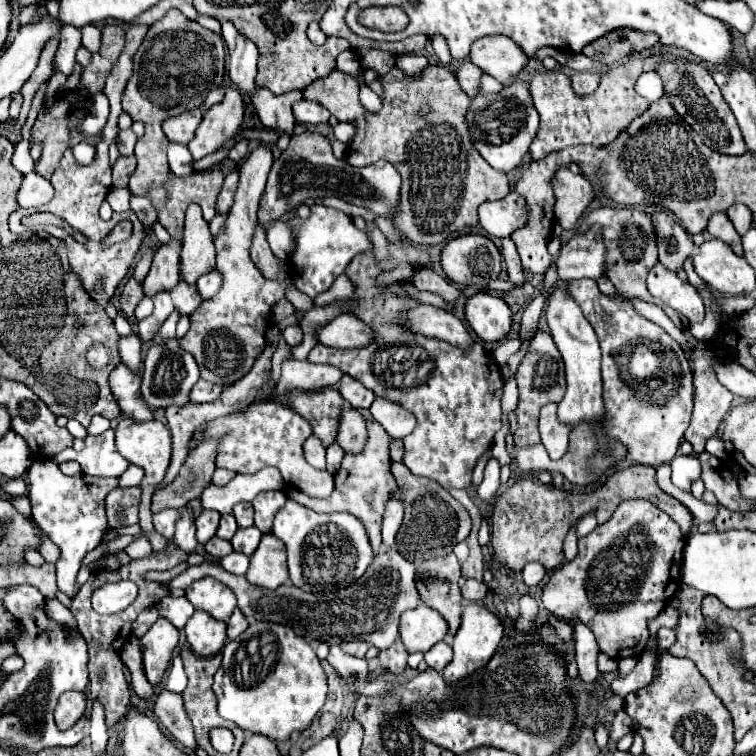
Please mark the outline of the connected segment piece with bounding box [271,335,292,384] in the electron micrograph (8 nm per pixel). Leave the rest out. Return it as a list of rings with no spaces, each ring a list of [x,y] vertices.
[[[281,335],[281,339],[278,342],[277,349],[272,357],[272,370],[271,376],[273,376],[273,380],[275,380],[275,384],[279,382],[279,376],[281,376],[281,364],[285,359],[292,359],[292,354],[290,347],[285,342],[284,338]]]

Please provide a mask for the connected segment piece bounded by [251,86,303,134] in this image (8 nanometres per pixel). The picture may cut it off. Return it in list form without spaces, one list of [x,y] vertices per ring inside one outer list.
[[[257,86],[251,102],[253,102],[263,126],[277,128],[277,130],[283,130],[289,134],[295,126],[293,104],[299,102],[301,98],[303,96],[275,96],[269,88]]]

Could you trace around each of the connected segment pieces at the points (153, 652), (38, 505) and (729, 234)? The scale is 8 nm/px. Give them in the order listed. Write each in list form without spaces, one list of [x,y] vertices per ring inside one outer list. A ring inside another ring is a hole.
[[[159,616],[159,620],[149,628],[149,632],[141,636],[143,666],[147,680],[153,686],[159,684],[167,668],[167,662],[171,658],[171,652],[177,646],[177,640],[179,640],[179,630],[169,620],[163,620],[163,616]]]
[[[35,460],[29,468],[29,500],[31,514],[39,528],[59,546],[61,558],[57,560],[57,586],[67,596],[77,594],[75,576],[81,568],[81,560],[87,552],[101,544],[107,524],[105,496],[119,486],[119,478],[97,478],[81,474],[77,478],[65,476],[53,460]]]
[[[715,212],[715,216],[711,216],[711,220],[709,220],[709,224],[707,224],[707,234],[713,236],[713,238],[719,238],[719,240],[723,240],[723,242],[727,242],[735,254],[739,254],[739,256],[743,254],[741,236],[739,236],[737,230],[733,228],[731,220],[727,218],[727,214]]]

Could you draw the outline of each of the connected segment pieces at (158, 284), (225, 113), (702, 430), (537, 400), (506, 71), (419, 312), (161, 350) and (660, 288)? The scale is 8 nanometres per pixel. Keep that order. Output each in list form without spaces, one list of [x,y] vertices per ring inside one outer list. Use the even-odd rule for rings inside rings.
[[[171,236],[171,240],[157,250],[151,270],[143,282],[143,290],[147,296],[153,296],[157,290],[171,290],[179,282],[179,248],[181,238]]]
[[[225,86],[225,96],[219,104],[213,104],[197,132],[195,138],[189,142],[189,152],[195,160],[215,152],[223,142],[227,142],[243,124],[245,116],[245,102],[241,92],[235,86]]]
[[[697,344],[693,348],[691,354],[691,364],[693,364],[693,382],[695,382],[695,406],[693,406],[693,416],[691,416],[691,424],[685,432],[685,440],[691,442],[695,452],[703,452],[705,450],[705,442],[717,434],[721,420],[731,410],[733,394],[722,386],[721,382],[717,380],[715,372],[711,370],[711,364],[717,362],[717,352],[707,352],[705,344]]]
[[[543,330],[535,332],[527,354],[519,364],[519,370],[517,370],[515,378],[517,378],[517,386],[519,386],[519,404],[515,408],[517,430],[513,434],[515,444],[517,446],[539,444],[541,436],[539,436],[537,420],[539,420],[541,406],[545,406],[549,402],[561,402],[561,398],[565,394],[565,366],[563,366],[561,354],[559,354],[559,350],[557,350],[549,332],[543,332]]]
[[[485,36],[475,40],[469,58],[501,84],[509,84],[529,62],[527,54],[507,36]]]
[[[417,304],[409,308],[405,312],[403,326],[407,326],[407,330],[415,334],[443,340],[459,348],[469,348],[473,342],[467,328],[453,312],[437,308],[433,304]]]
[[[171,338],[165,344],[151,342],[145,360],[143,360],[143,384],[141,384],[141,396],[151,406],[151,400],[167,400],[167,396],[175,396],[175,404],[185,406],[189,402],[191,388],[199,380],[199,366],[195,364],[195,358],[185,352],[179,344],[179,338]]]
[[[657,264],[647,276],[647,288],[655,298],[663,300],[673,310],[685,314],[689,322],[703,322],[705,304],[701,294],[691,284],[681,282],[675,272]]]

